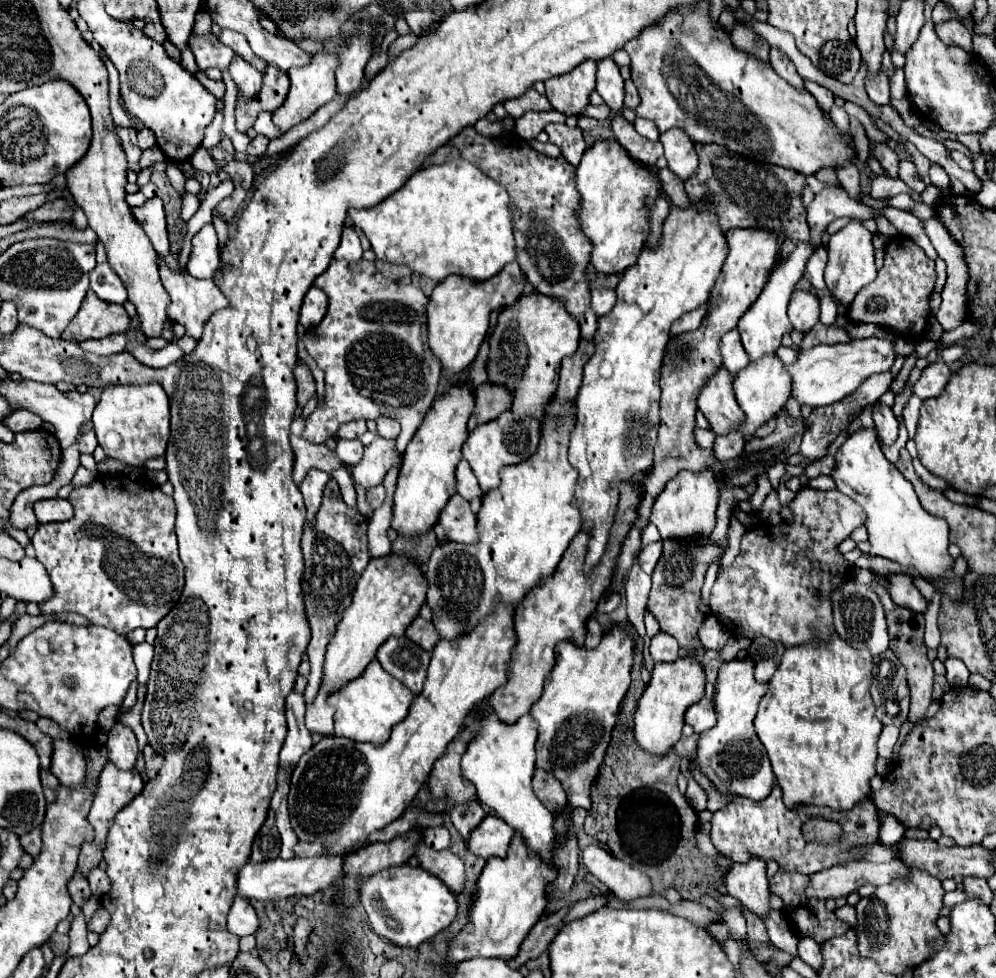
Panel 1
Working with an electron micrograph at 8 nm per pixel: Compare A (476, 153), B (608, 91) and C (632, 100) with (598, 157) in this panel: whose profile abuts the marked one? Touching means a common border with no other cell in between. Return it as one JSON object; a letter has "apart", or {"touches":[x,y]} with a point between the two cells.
{"A":{"touches":[578,217]},"B":"apart","C":"apart"}

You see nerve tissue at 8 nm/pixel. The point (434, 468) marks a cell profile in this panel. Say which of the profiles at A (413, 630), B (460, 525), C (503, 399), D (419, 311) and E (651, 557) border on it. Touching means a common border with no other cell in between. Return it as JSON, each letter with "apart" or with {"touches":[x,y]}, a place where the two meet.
{"A":"apart","B":{"touches":[445,506]},"C":{"touches":[472,410]},"D":{"touches":[419,425]},"E":"apart"}

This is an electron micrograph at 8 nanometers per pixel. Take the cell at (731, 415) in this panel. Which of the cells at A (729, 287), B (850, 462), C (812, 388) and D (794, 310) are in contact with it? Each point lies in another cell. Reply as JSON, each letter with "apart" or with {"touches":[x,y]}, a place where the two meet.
{"A":{"touches":[704,385]},"B":"apart","C":"apart","D":"apart"}

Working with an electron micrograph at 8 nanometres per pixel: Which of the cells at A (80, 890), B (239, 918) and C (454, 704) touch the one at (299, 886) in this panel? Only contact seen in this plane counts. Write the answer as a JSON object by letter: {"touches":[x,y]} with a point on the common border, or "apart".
{"A":"apart","B":{"touches":[243,896]},"C":{"touches":[333,855]}}

